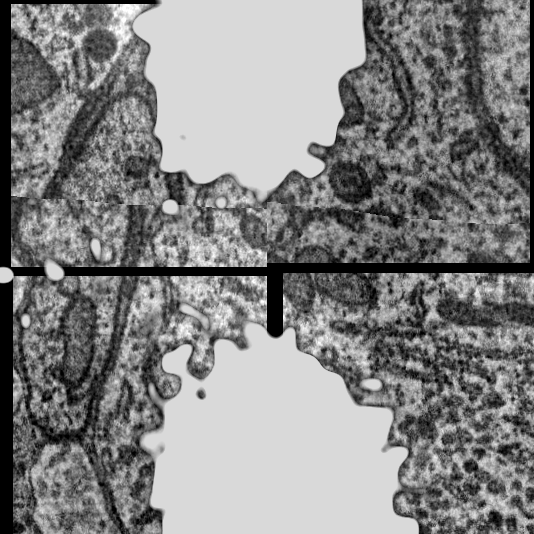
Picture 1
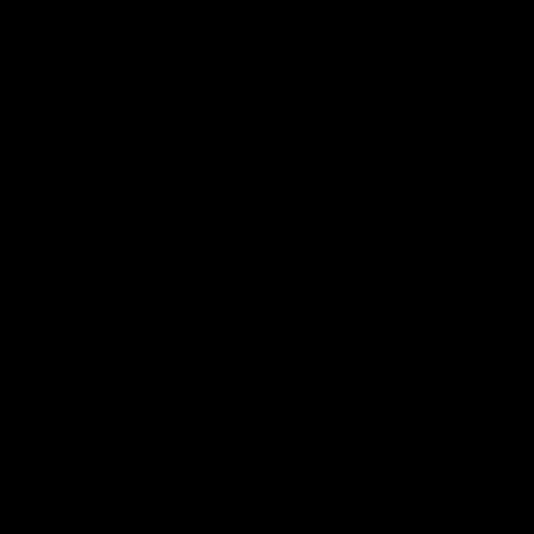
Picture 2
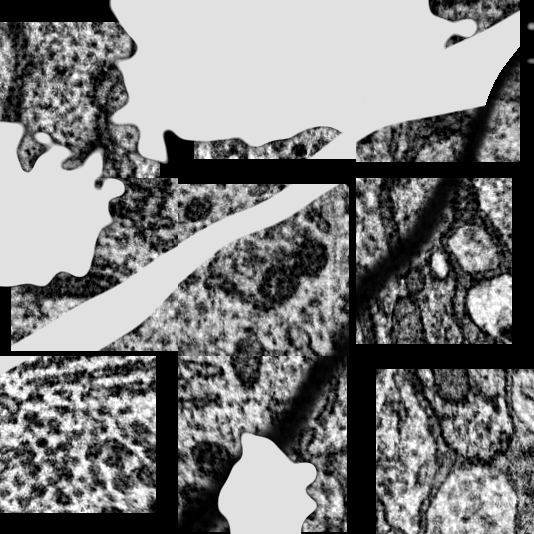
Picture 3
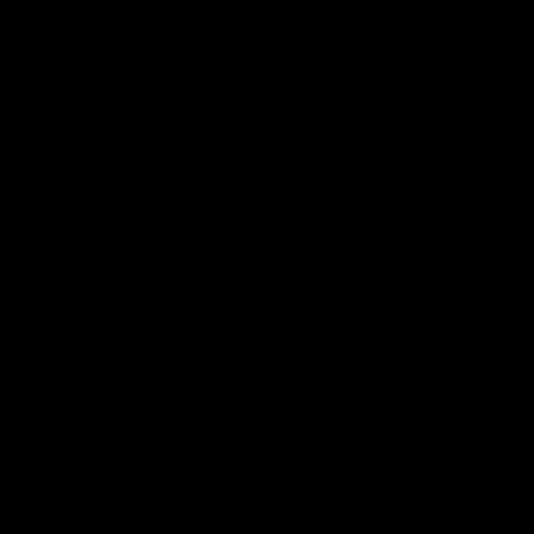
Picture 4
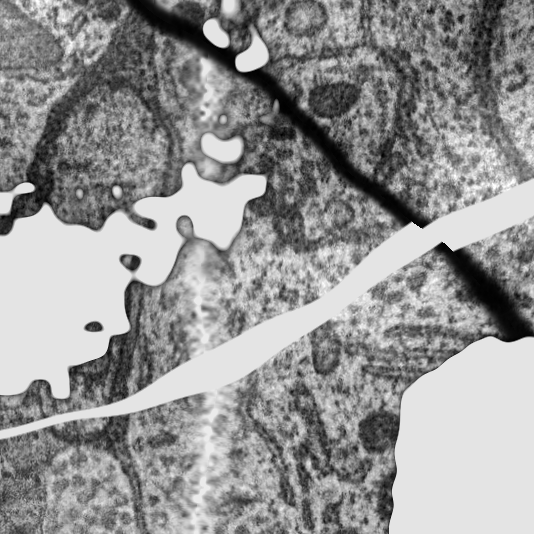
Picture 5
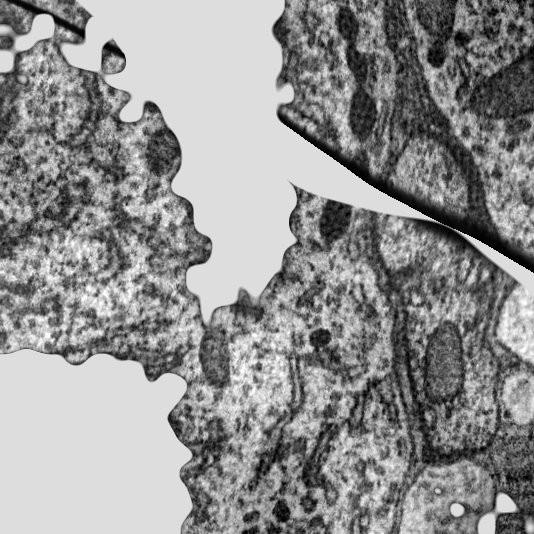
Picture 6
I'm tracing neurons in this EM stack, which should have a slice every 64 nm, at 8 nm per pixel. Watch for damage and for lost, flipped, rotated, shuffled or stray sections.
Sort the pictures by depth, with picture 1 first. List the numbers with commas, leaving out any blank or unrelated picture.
1, 3, 5, 6

